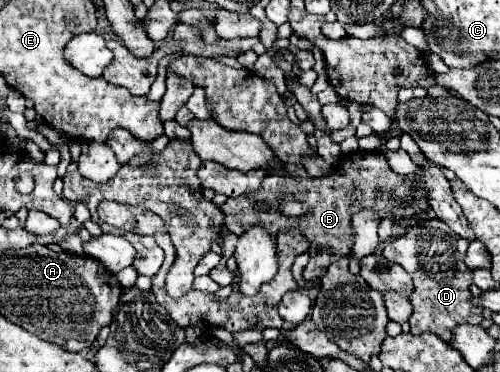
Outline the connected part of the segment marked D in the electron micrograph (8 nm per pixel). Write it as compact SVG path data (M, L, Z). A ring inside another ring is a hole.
M439 219L425 221L423 225L415 225L407 229L403 237L385 243L383 257L387 257L387 261L395 265L401 265L413 279L415 291L409 295L409 301L413 305L413 313L409 317L413 335L431 331L443 341L449 341L451 329L455 325L461 323L479 325L483 321L481 315L483 309L471 305L469 301L471 299L469 285L473 283L473 273L463 263L467 247L469 241L463 241L453 229L449 229Z

